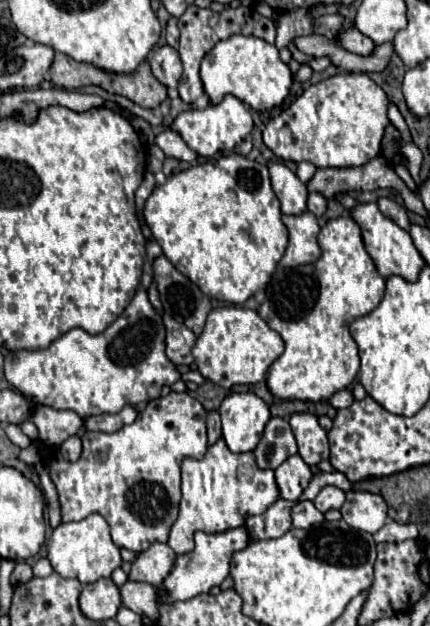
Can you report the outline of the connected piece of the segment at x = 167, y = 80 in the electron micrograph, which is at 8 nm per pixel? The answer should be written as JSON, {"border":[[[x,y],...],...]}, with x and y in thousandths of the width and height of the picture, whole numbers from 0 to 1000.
{"border":[[[379,72],[374,78],[356,81],[347,91],[347,104],[370,133],[379,133],[388,142],[412,142],[426,107],[421,107],[416,85],[402,75]]]}

